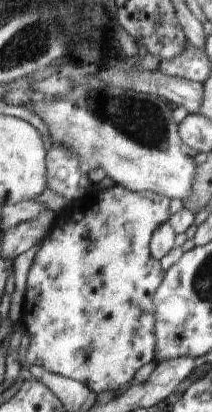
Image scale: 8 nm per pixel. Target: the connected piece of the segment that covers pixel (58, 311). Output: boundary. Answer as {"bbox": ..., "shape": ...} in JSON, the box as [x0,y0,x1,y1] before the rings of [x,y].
{"bbox":[22,184,170,394],"shape":[[[115,184],[97,194],[95,204],[85,210],[83,218],[75,218],[75,212],[71,212],[67,218],[61,220],[61,224],[56,224],[55,228],[49,231],[49,234],[42,239],[38,246],[26,280],[27,288],[24,299],[25,308],[22,312],[22,324],[30,336],[30,342],[29,348],[22,351],[24,365],[39,365],[49,372],[78,380],[98,394],[105,392],[105,390],[113,390],[113,392],[120,390],[119,388],[123,384],[127,384],[141,366],[154,360],[156,306],[152,300],[163,280],[164,270],[161,269],[161,263],[155,260],[150,253],[150,240],[157,227],[170,219],[169,202],[170,198],[162,194],[149,190],[140,193],[131,192],[124,186]]]}

